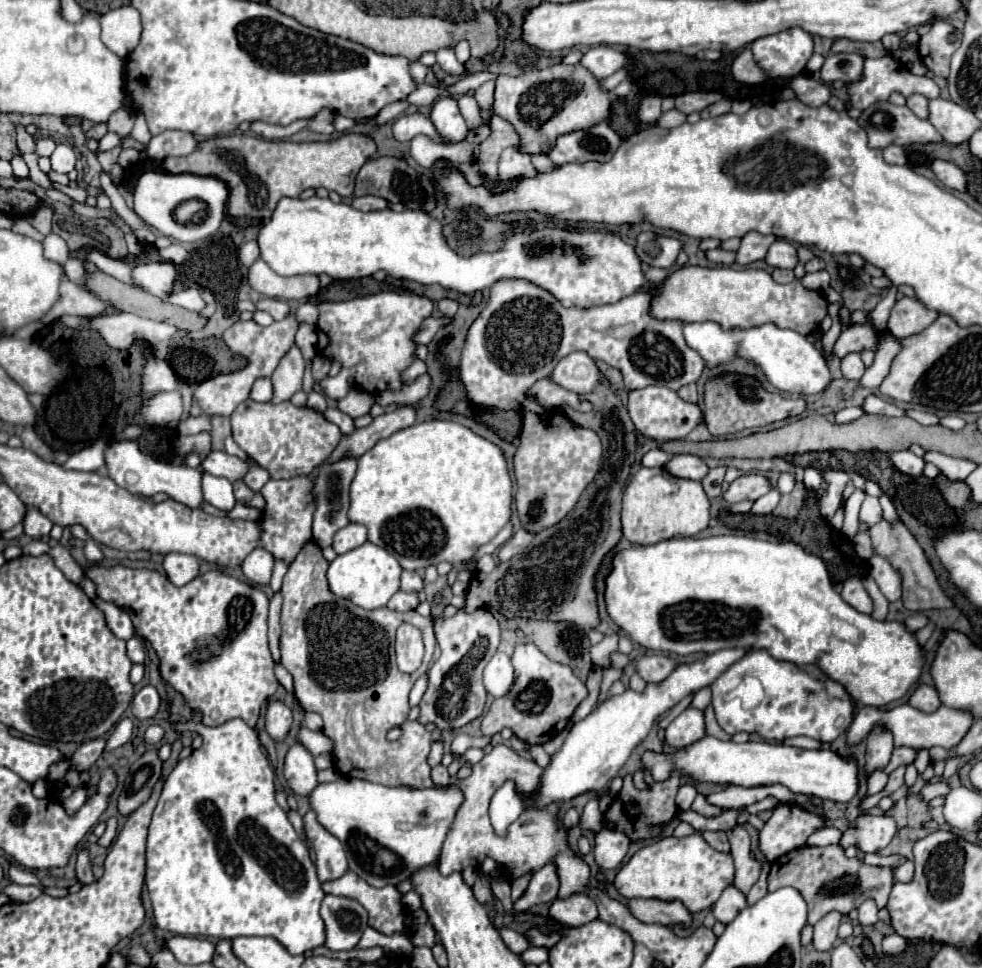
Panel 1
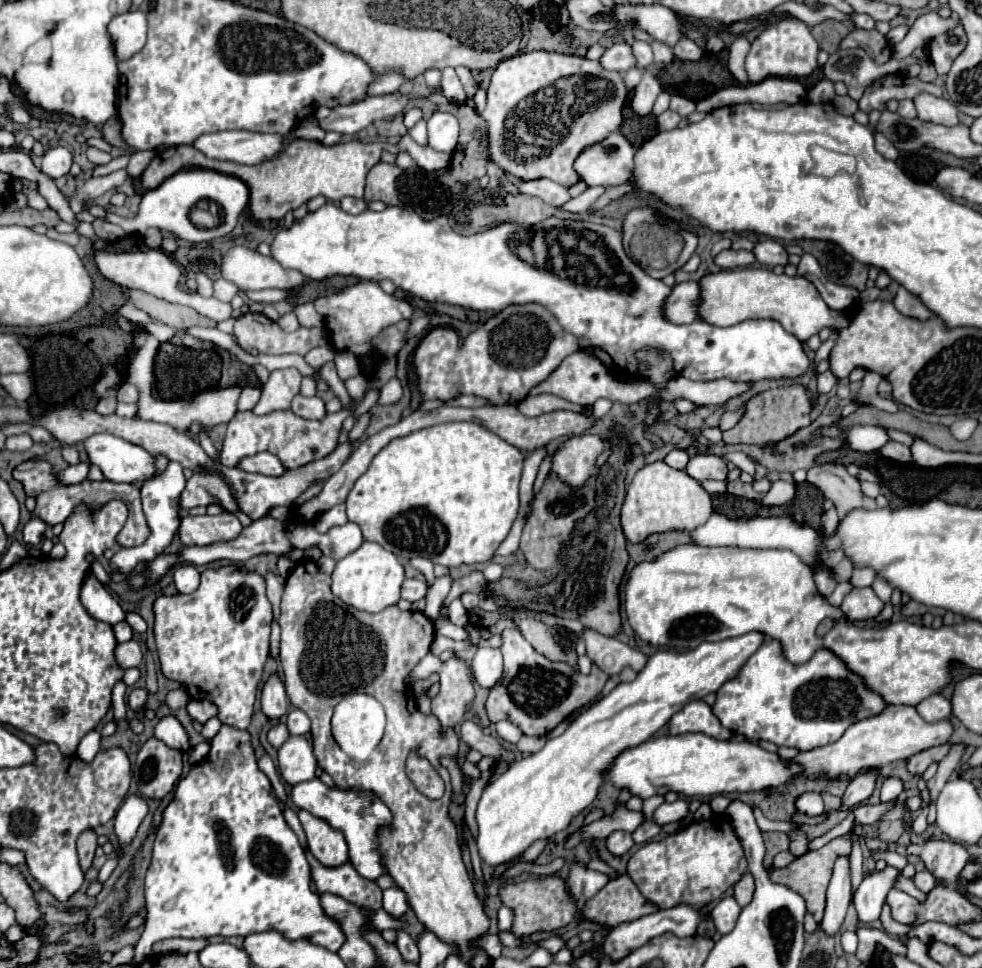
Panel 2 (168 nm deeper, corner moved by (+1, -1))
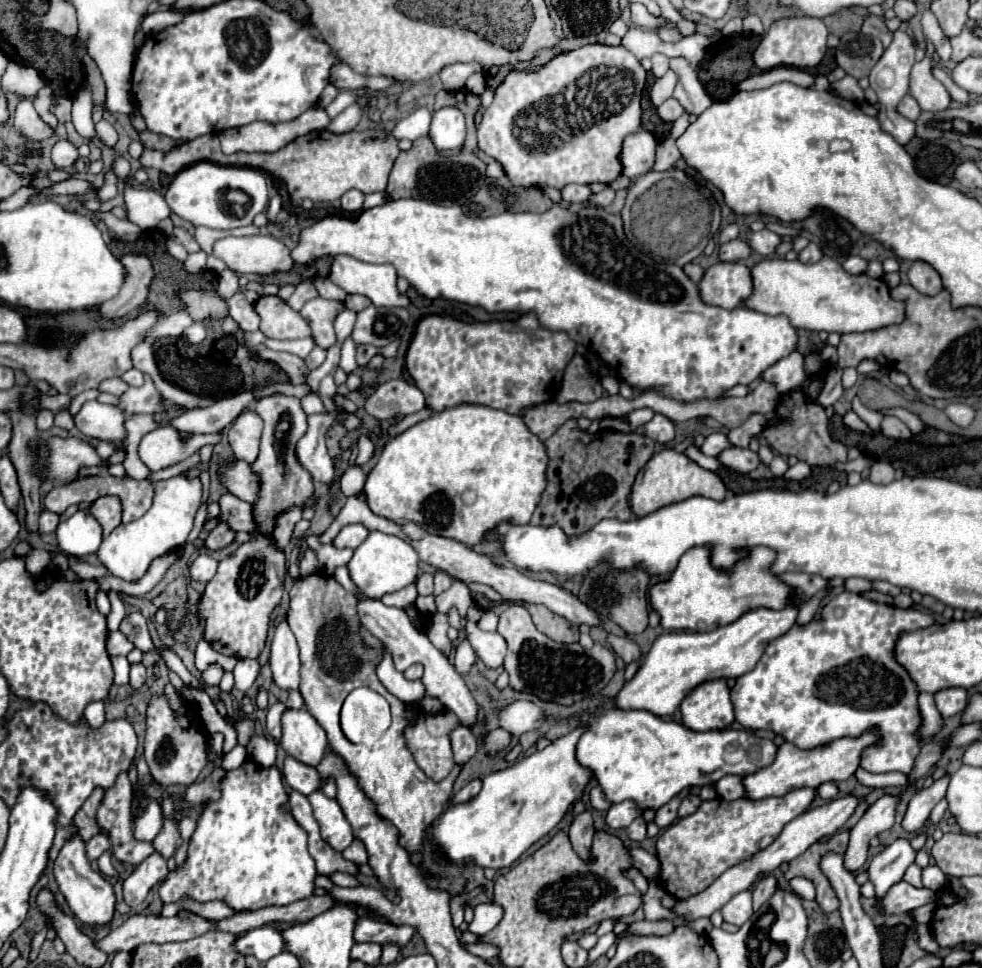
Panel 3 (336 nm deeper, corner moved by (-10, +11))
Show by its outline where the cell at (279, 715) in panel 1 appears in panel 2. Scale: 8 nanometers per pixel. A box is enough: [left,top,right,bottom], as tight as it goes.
[262,676,288,722]

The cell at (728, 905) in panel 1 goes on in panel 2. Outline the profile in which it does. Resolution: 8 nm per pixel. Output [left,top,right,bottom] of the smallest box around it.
[712,896,740,934]

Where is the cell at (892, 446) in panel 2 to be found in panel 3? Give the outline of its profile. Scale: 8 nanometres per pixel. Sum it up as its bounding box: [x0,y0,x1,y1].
[881,416,911,440]

